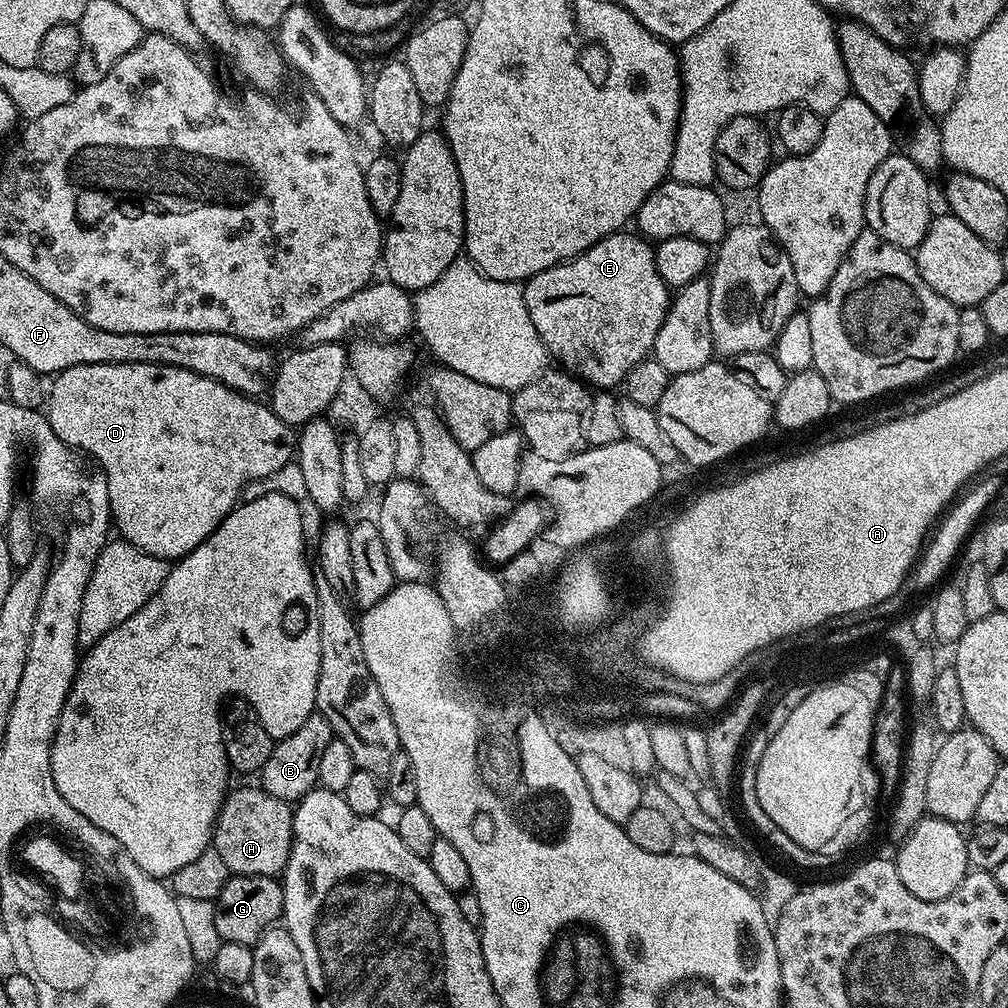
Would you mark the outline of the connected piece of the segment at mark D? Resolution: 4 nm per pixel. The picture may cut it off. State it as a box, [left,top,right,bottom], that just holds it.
[46,364,298,562]

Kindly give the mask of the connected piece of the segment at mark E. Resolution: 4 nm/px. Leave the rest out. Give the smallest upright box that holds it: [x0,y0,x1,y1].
[523,230,670,390]

